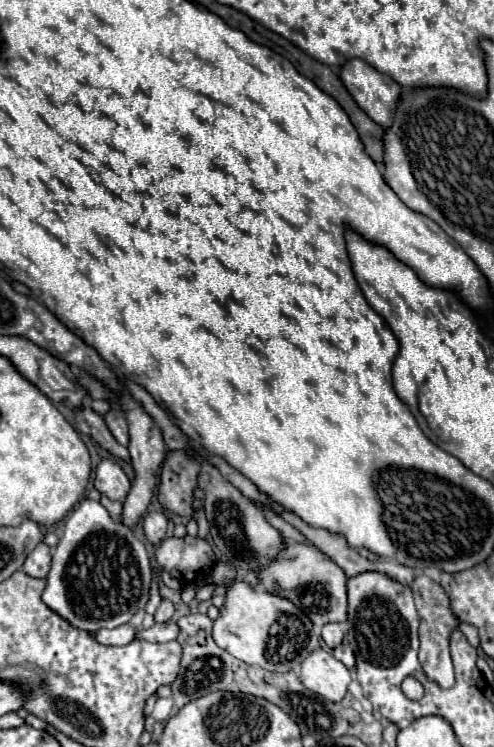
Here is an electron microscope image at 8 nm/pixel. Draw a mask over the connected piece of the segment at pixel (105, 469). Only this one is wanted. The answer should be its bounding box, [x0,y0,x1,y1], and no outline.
[93,458,131,500]

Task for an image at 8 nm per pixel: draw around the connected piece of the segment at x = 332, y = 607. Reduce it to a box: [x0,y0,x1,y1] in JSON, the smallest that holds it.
[261,542,347,626]

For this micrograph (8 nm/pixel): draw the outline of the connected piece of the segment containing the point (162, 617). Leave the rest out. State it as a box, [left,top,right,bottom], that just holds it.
[155,600,175,622]

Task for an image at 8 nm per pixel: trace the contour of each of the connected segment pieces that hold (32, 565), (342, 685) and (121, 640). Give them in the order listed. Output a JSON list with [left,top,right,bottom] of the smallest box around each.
[[23,542,51,578],[299,648,351,702],[95,624,137,646]]

